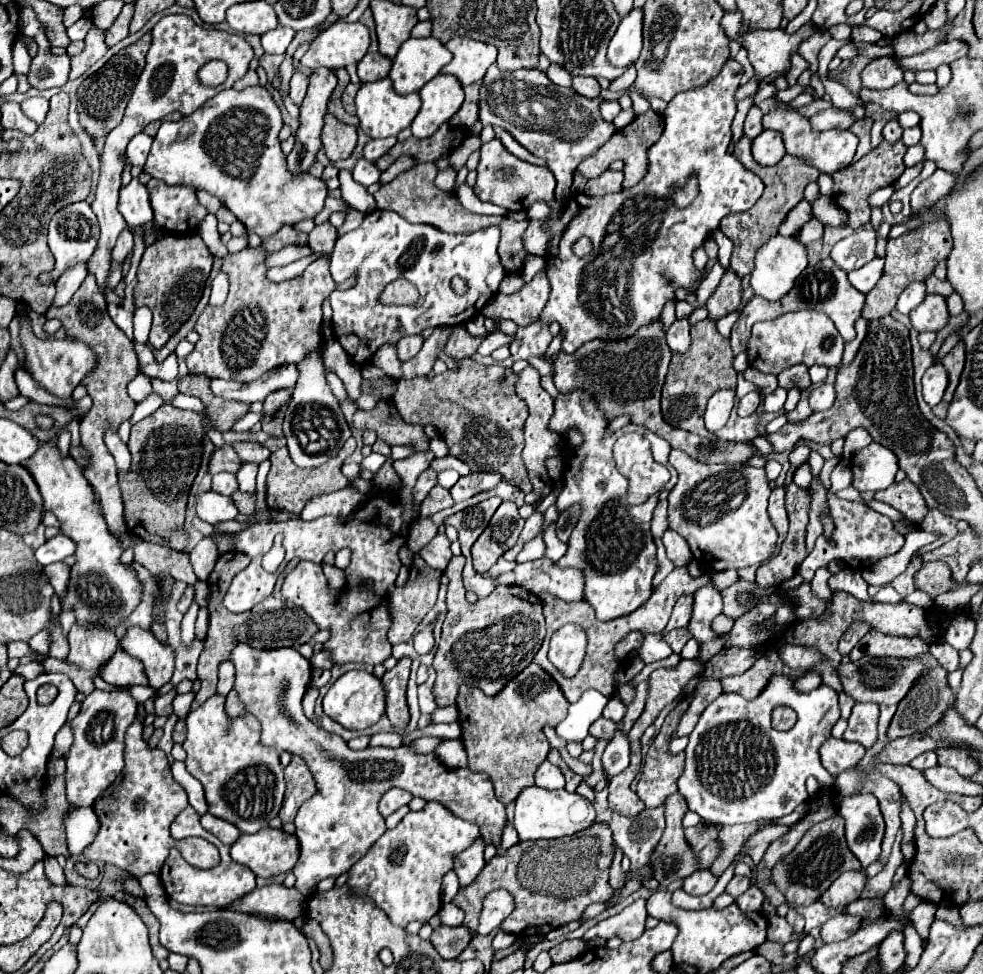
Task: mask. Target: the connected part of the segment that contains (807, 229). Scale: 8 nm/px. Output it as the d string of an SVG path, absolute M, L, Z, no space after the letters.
M814 216L801 229L799 236L800 242L807 246L809 243L815 241L817 238L821 239L824 233L824 225L820 223Z

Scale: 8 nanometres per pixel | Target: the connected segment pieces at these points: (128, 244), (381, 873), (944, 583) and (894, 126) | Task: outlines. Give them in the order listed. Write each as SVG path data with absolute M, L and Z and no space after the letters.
M124 229L122 233L120 233L115 247L112 250L112 260L120 263L124 262L128 253L133 249L133 246L134 240L132 233L130 233L129 229Z
M426 803L422 811L410 811L394 829L388 829L370 847L370 851L350 867L346 885L358 897L372 897L372 901L390 917L390 921L394 925L406 927L410 921L418 921L418 919L422 923L428 923L440 911L442 875L452 869L452 857L456 853L460 853L462 849L466 849L478 835L480 835L480 831L476 825L472 825L460 817L456 819L440 803Z
M922 563L920 571L914 575L914 585L918 591L926 591L930 597L938 597L954 589L958 583L952 579L952 571L946 563Z
M890 121L890 123L886 123L886 127L884 127L884 139L888 141L888 143L892 143L892 141L900 141L902 139L902 127L898 125L898 121Z

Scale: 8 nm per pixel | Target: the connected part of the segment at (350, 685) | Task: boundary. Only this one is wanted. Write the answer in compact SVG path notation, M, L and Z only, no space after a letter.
M348 671L344 673L326 693L324 697L324 713L340 723L346 729L366 729L374 725L384 713L384 687L382 681L376 679L368 671Z

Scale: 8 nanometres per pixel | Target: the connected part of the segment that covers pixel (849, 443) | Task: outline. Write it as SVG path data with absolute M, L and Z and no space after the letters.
M854 429L846 435L846 443L844 443L844 459L850 461L852 453L856 453L856 449L862 449L864 445L870 445L872 437L866 429Z

